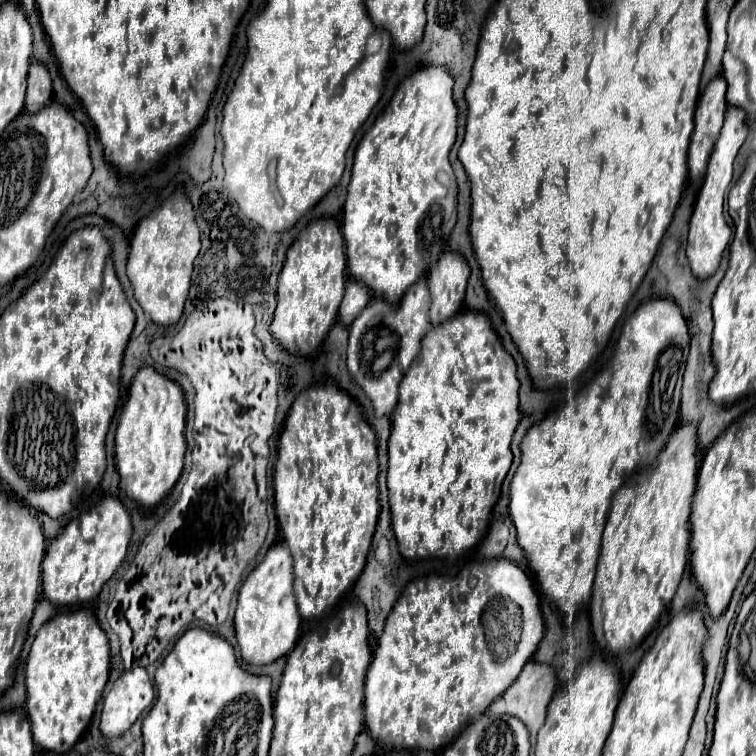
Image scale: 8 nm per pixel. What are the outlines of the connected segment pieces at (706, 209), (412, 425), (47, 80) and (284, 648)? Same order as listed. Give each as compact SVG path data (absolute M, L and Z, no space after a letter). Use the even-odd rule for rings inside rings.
M727 107L727 119L725 119L725 125L723 125L723 131L715 143L715 149L711 153L711 159L709 159L709 169L707 169L707 175L705 175L705 181L703 181L703 187L697 195L697 203L695 203L695 209L693 209L693 215L691 215L691 223L689 223L689 241L687 241L687 259L689 259L689 265L691 265L691 271L693 271L693 277L703 281L703 279L709 279L719 263L721 263L721 255L731 239L731 229L729 225L725 223L725 217L723 217L723 203L725 203L725 193L727 193L727 187L733 179L733 161L735 161L735 155L739 151L739 147L743 145L745 137L747 137L747 117L745 117L745 111L741 111L739 107Z
M463 309L463 311L459 311L459 315L451 317L447 323L441 323L439 327L433 327L423 337L421 351L419 351L419 355L415 357L407 375L401 381L399 405L391 415L393 427L391 427L391 437L389 437L387 487L389 487L389 505L391 505L391 525L393 525L393 533L395 533L395 539L399 543L399 553L403 555L403 559L407 559L407 561L409 559L423 559L423 555L435 555L435 557L455 555L455 557L461 557L463 553L467 553L469 549L479 545L479 541L483 541L487 527L489 527L489 521L491 521L491 511L493 511L493 507L495 507L495 503L499 501L499 495L501 495L503 479L505 479L505 475L511 467L511 457L513 457L511 455L511 439L513 439L513 433L515 433L519 419L521 419L517 391L519 391L519 381L517 381L515 361L505 351L499 337L491 329L487 315Z
M33 63L29 69L29 85L27 85L27 99L25 99L25 111L37 113L41 107L45 107L51 101L53 87L51 87L51 75L43 63Z
M283 543L273 545L239 591L235 611L235 637L241 657L253 665L267 665L287 655L299 637L301 615L293 595L293 559Z

